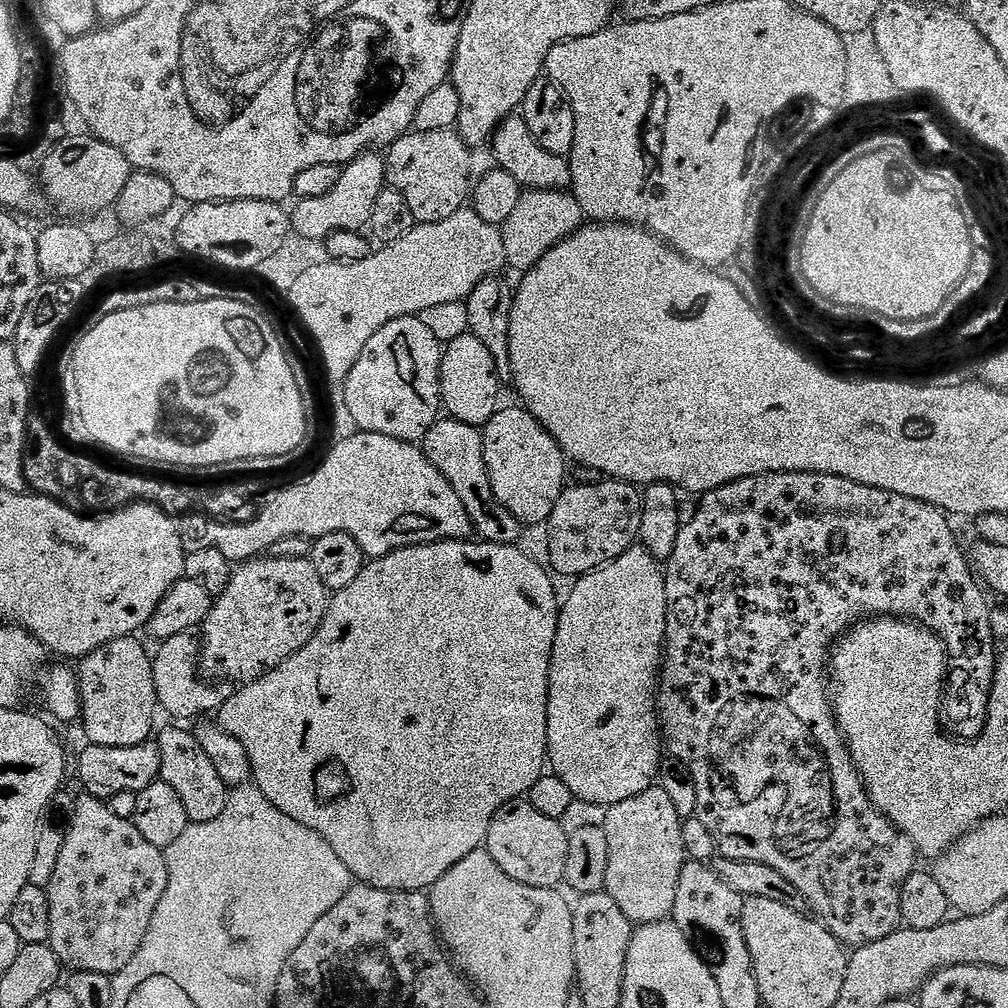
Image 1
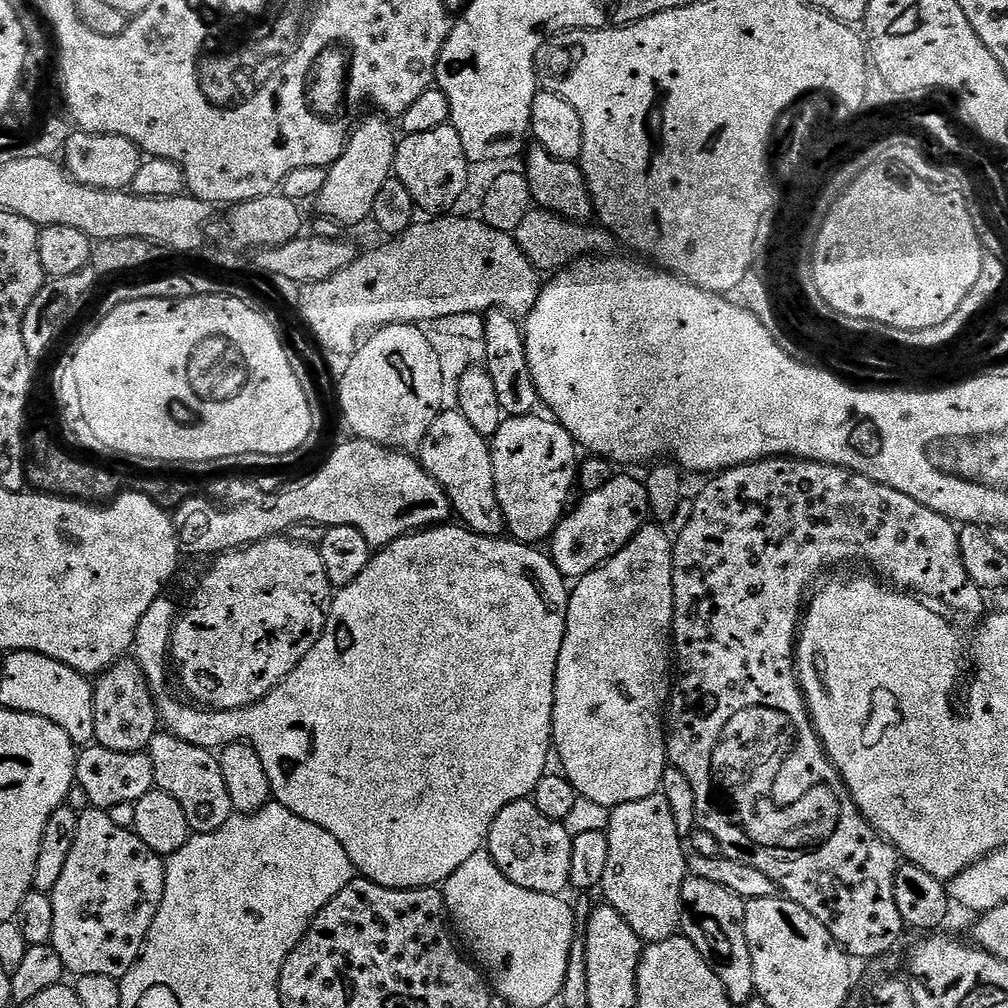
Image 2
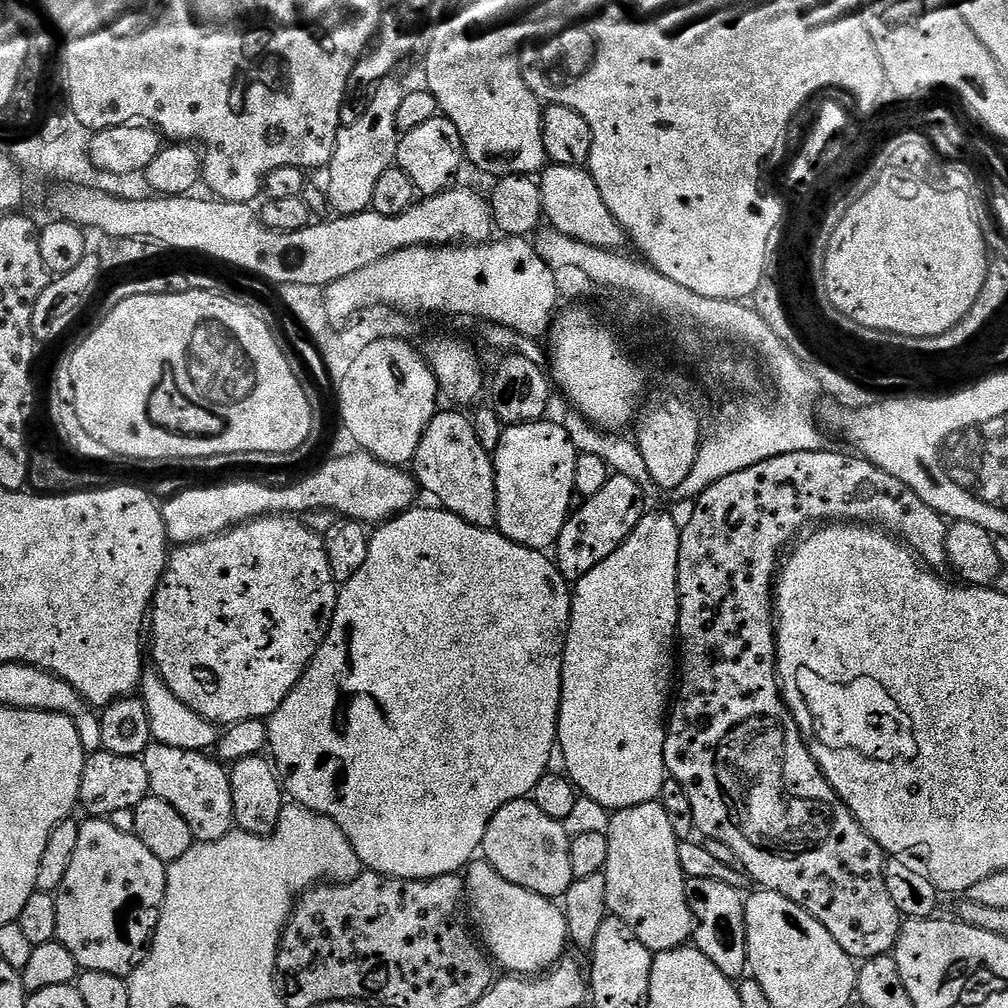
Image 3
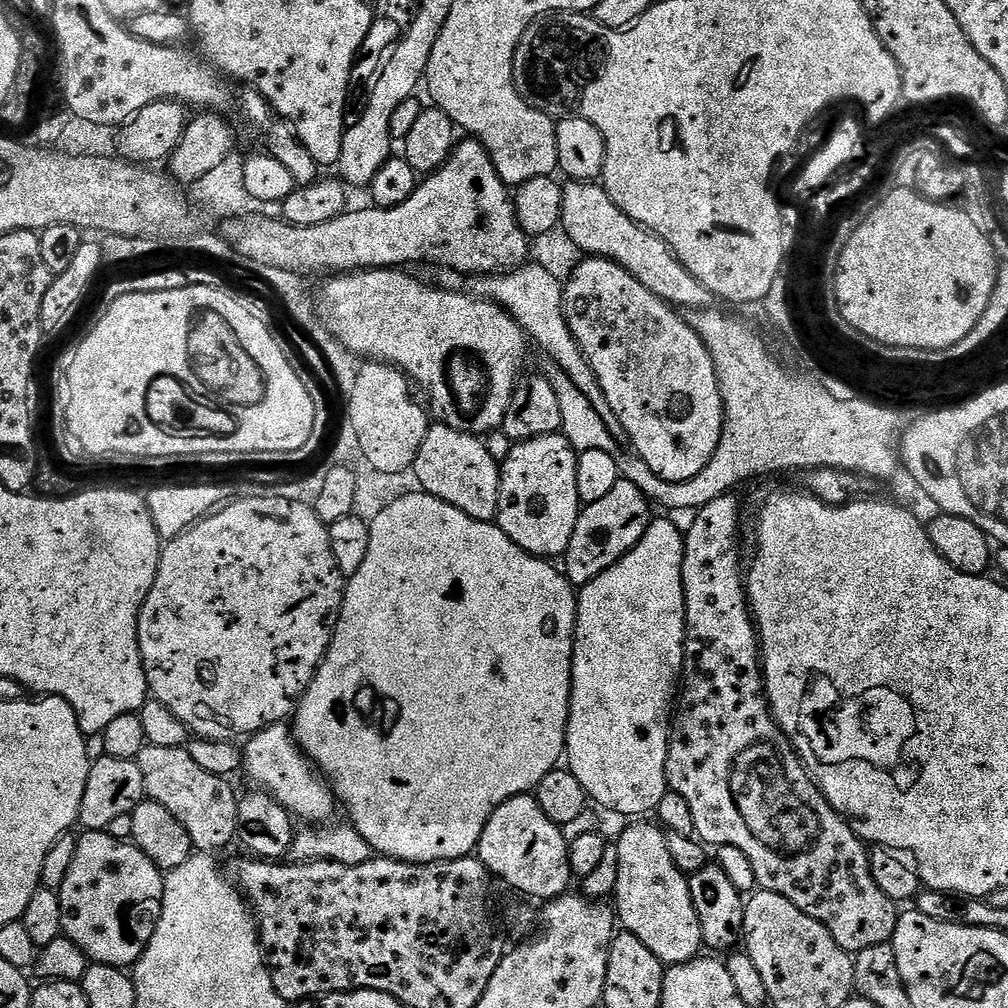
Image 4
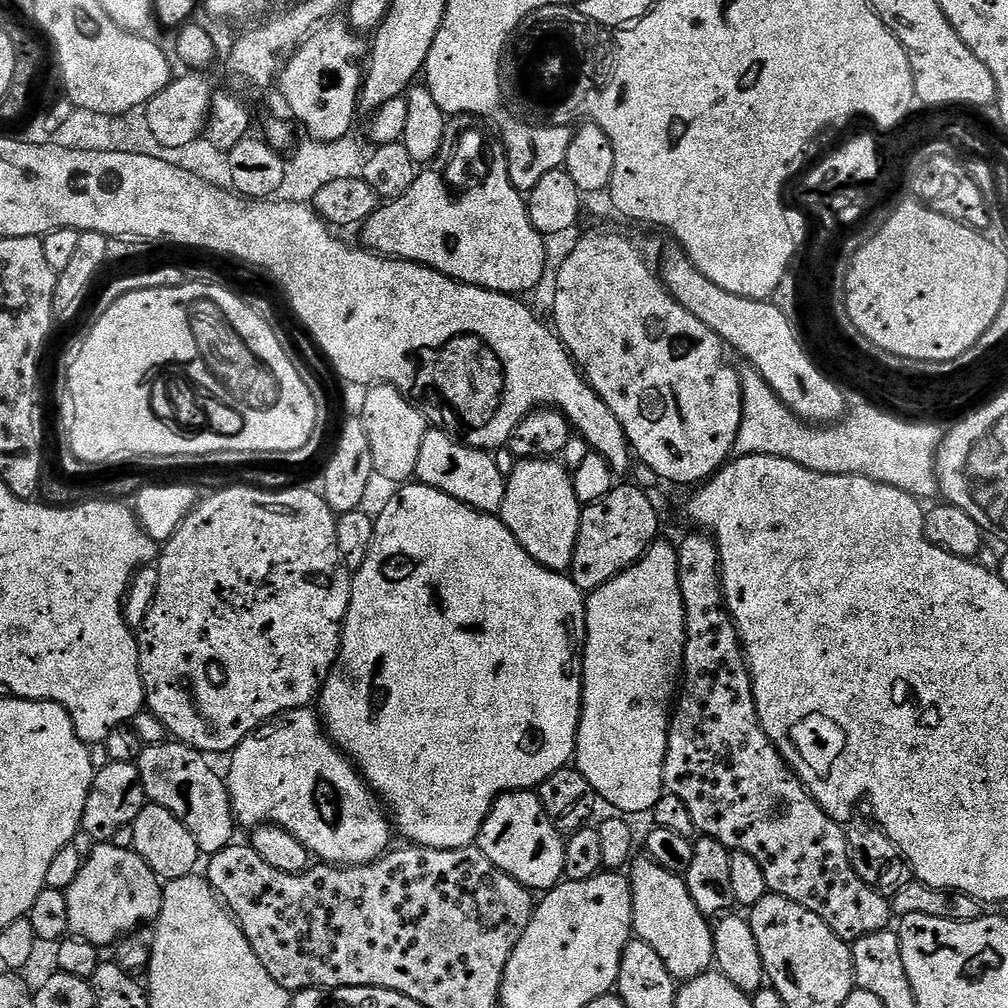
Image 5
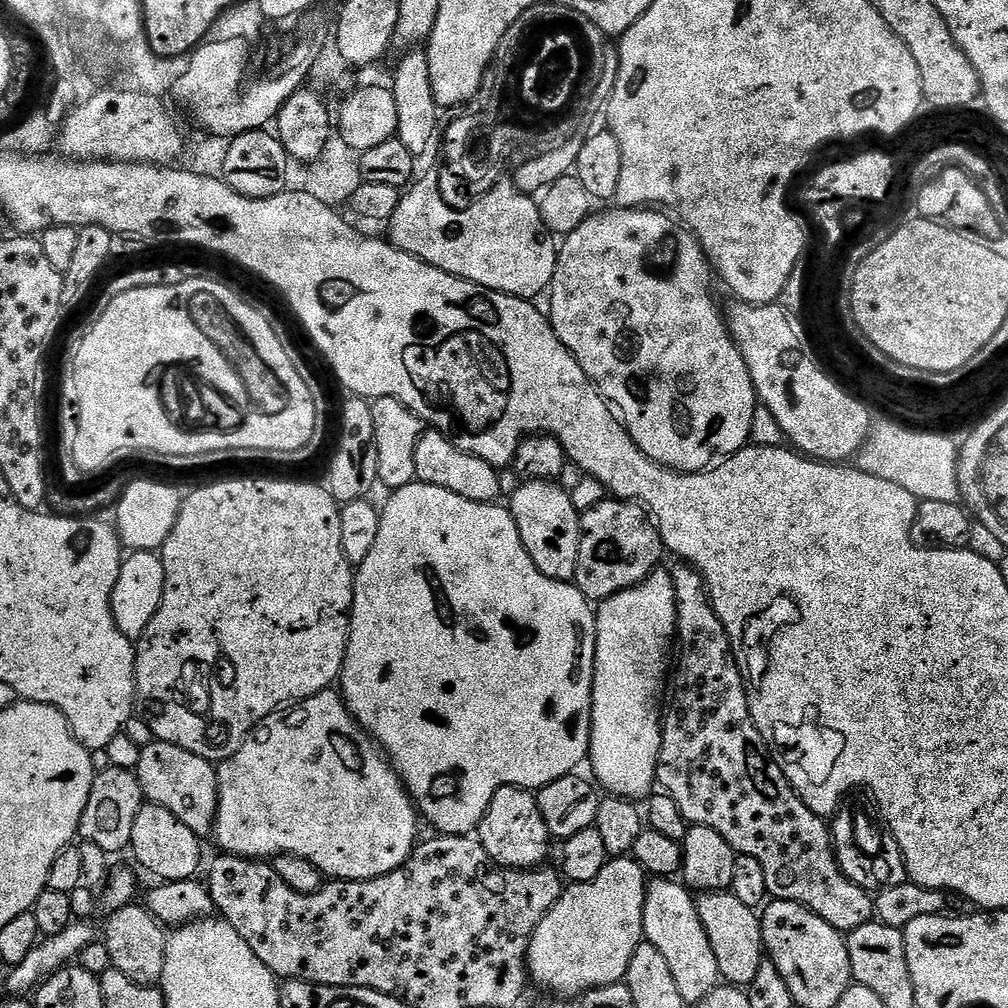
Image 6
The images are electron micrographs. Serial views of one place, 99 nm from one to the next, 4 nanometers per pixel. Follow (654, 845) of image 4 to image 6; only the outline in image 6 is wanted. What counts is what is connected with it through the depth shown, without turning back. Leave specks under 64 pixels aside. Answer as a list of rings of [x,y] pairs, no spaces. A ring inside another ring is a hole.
[[[656,878],[649,883],[644,907],[644,939],[666,958],[685,1005],[698,1006],[715,988],[721,987],[710,938],[706,938],[706,930],[698,918],[693,893],[683,883],[672,878]]]

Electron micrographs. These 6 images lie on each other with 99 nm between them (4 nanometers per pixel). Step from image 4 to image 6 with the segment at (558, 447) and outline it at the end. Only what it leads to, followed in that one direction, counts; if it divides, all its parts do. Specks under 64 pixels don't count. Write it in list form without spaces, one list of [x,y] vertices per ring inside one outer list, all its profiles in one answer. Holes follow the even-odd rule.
[[[524,480],[510,497],[510,511],[514,522],[518,526],[518,534],[522,534],[522,546],[526,546],[526,554],[534,558],[534,566],[546,574],[551,580],[575,581],[578,570],[578,546],[580,545],[580,518],[581,512],[571,501],[571,491],[567,487],[551,480]]]

